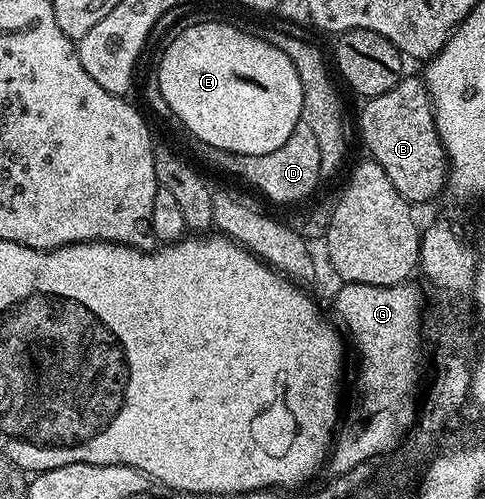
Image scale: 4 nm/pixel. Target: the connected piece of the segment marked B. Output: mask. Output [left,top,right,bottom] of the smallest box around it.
[359,73,449,205]

